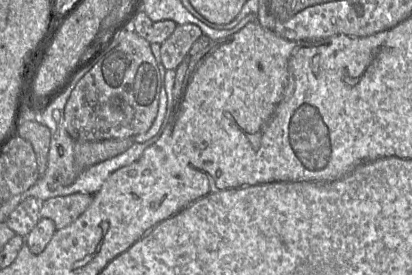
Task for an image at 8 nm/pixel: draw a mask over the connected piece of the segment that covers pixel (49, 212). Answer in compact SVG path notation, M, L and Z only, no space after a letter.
M74 193L67 196L57 196L44 200L40 208L40 216L49 218L55 223L56 229L62 229L74 222L92 203L94 195Z

